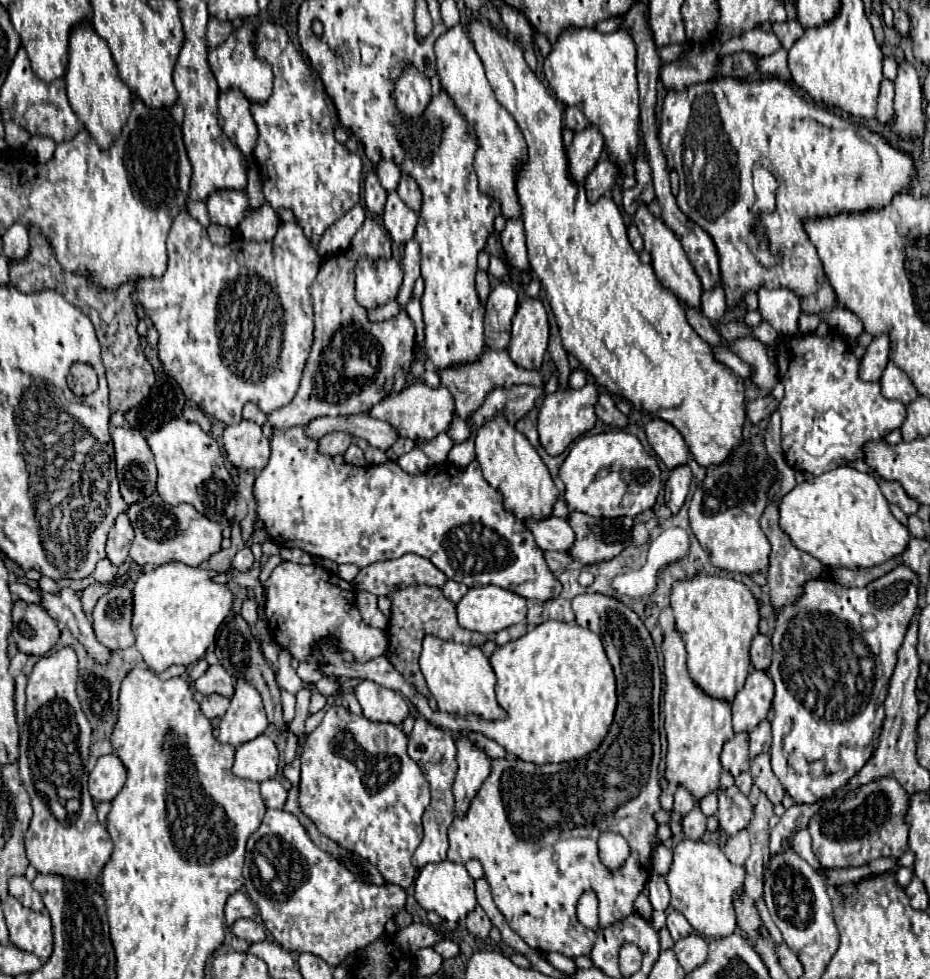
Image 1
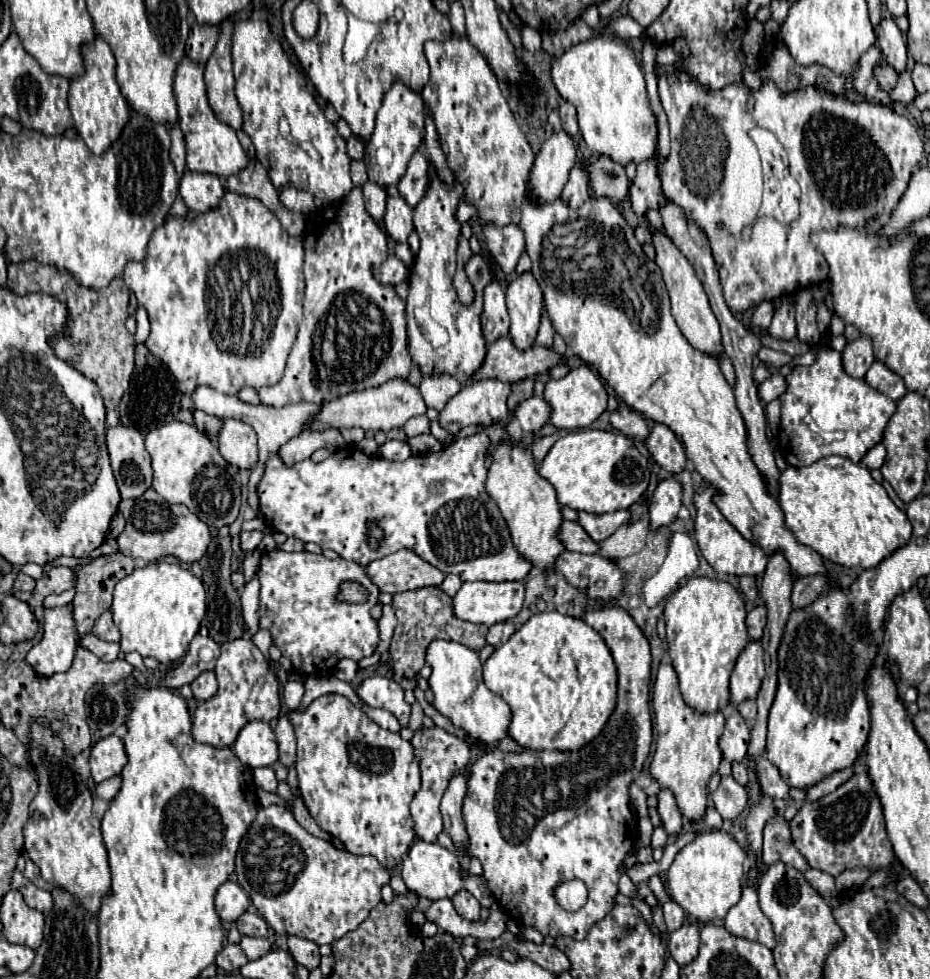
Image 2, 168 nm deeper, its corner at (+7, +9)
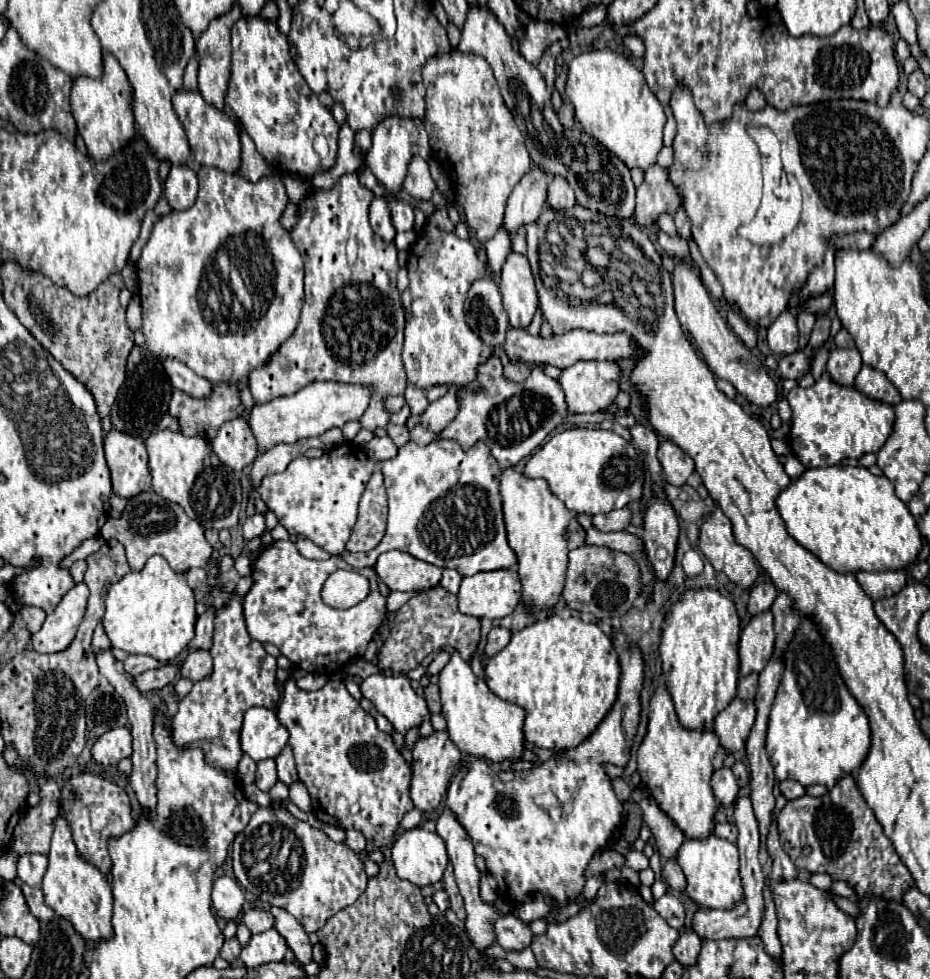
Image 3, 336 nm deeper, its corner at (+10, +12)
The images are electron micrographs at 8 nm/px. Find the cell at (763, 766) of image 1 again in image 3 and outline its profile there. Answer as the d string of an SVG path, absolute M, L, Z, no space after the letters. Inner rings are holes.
M782 780L782 782L778 782L778 788L786 796L786 800L794 800L794 798L804 796L804 786L798 784L796 780Z

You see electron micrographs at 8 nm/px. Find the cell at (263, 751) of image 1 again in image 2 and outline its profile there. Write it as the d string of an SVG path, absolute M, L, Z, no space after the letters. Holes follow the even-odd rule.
M251 721L247 723L235 745L233 745L235 755L245 763L247 767L265 767L273 765L277 761L277 737L271 729L269 723L265 721Z

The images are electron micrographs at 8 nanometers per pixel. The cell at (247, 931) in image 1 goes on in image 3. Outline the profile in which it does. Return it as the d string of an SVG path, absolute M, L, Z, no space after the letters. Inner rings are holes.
M248 908L248 910L244 910L244 914L242 914L242 924L246 924L252 934L258 934L258 932L270 930L270 928L274 926L274 918L272 918L272 914L266 912L266 910Z

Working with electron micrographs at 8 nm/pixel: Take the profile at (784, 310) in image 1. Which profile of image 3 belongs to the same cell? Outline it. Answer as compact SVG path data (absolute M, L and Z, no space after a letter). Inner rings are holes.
M784 310L768 328L768 346L776 354L792 354L798 350L796 318Z

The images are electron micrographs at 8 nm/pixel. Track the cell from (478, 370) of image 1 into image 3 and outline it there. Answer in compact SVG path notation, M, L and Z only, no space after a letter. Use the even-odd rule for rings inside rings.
M510 328L506 334L506 340L502 344L502 352L508 360L516 358L526 364L552 364L558 366L560 370L580 362L580 360L618 360L618 358L634 358L636 348L634 342L624 334L596 334L596 332L586 332L586 330L570 330L562 336L530 336L526 330L516 330Z

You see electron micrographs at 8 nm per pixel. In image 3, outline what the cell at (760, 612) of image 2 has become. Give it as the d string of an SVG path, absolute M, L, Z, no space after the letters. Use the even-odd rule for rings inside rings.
M758 584L750 590L750 600L748 600L748 612L752 616L758 616L766 610L770 610L770 604L774 604L774 596L778 594L778 590L774 588L774 584Z

